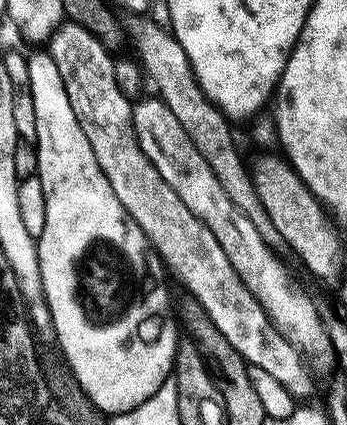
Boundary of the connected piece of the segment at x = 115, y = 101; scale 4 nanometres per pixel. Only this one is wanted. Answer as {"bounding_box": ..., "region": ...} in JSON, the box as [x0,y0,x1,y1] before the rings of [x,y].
{"bounding_box":[47,21,315,400],"region":[[[70,21],[58,26],[57,31],[48,39],[47,53],[55,60],[59,76],[63,76],[63,88],[67,88],[67,100],[75,112],[75,120],[79,120],[79,128],[83,128],[83,136],[87,136],[87,144],[91,144],[91,152],[95,152],[95,160],[103,176],[107,176],[119,204],[123,204],[125,211],[139,224],[139,228],[149,238],[150,247],[156,251],[162,263],[177,273],[178,280],[189,289],[191,297],[204,308],[207,316],[219,328],[219,332],[223,332],[225,339],[241,353],[241,357],[249,366],[264,368],[270,376],[275,376],[275,380],[279,380],[279,384],[283,384],[283,388],[291,392],[294,400],[312,399],[309,397],[313,394],[315,380],[301,354],[277,331],[276,326],[265,314],[265,310],[255,300],[253,293],[245,287],[243,280],[239,280],[235,268],[231,268],[231,260],[227,260],[223,248],[219,248],[219,240],[211,236],[208,228],[189,211],[187,204],[183,204],[183,200],[175,196],[175,192],[163,180],[163,176],[159,176],[151,160],[147,160],[135,136],[133,102],[119,88],[113,71],[114,55],[105,50],[99,44],[99,40],[95,40],[95,36],[87,32],[87,28]]]}

